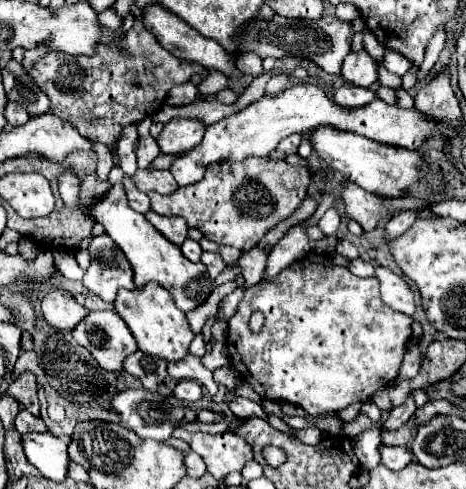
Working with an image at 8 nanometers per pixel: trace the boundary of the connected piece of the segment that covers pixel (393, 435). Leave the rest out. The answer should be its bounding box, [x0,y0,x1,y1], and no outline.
[382,418,420,446]

